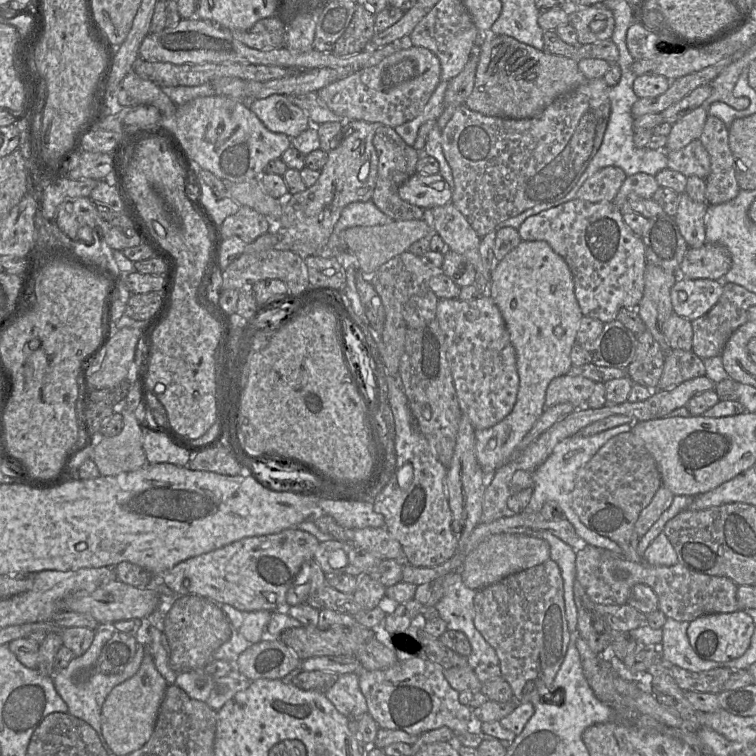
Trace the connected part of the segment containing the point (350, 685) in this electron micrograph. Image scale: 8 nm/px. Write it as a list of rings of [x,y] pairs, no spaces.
[[[358,673],[340,674],[325,695],[337,711],[348,719],[356,719],[360,715],[368,713],[365,697],[359,688]]]

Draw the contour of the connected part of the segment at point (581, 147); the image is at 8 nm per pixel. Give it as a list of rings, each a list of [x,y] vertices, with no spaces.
[[[603,78],[587,79],[538,115],[524,119],[486,116],[465,105],[455,110],[442,130],[442,149],[454,179],[451,202],[481,238],[499,223],[536,205],[560,200],[573,189],[602,144],[610,116],[608,90]]]

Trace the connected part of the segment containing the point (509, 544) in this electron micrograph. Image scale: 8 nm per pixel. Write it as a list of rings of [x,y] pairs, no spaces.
[[[517,533],[494,534],[468,554],[461,568],[461,577],[468,588],[480,590],[549,559],[550,545],[542,538]]]

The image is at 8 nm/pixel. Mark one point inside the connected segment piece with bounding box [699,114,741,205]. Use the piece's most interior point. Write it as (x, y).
(721, 185)

